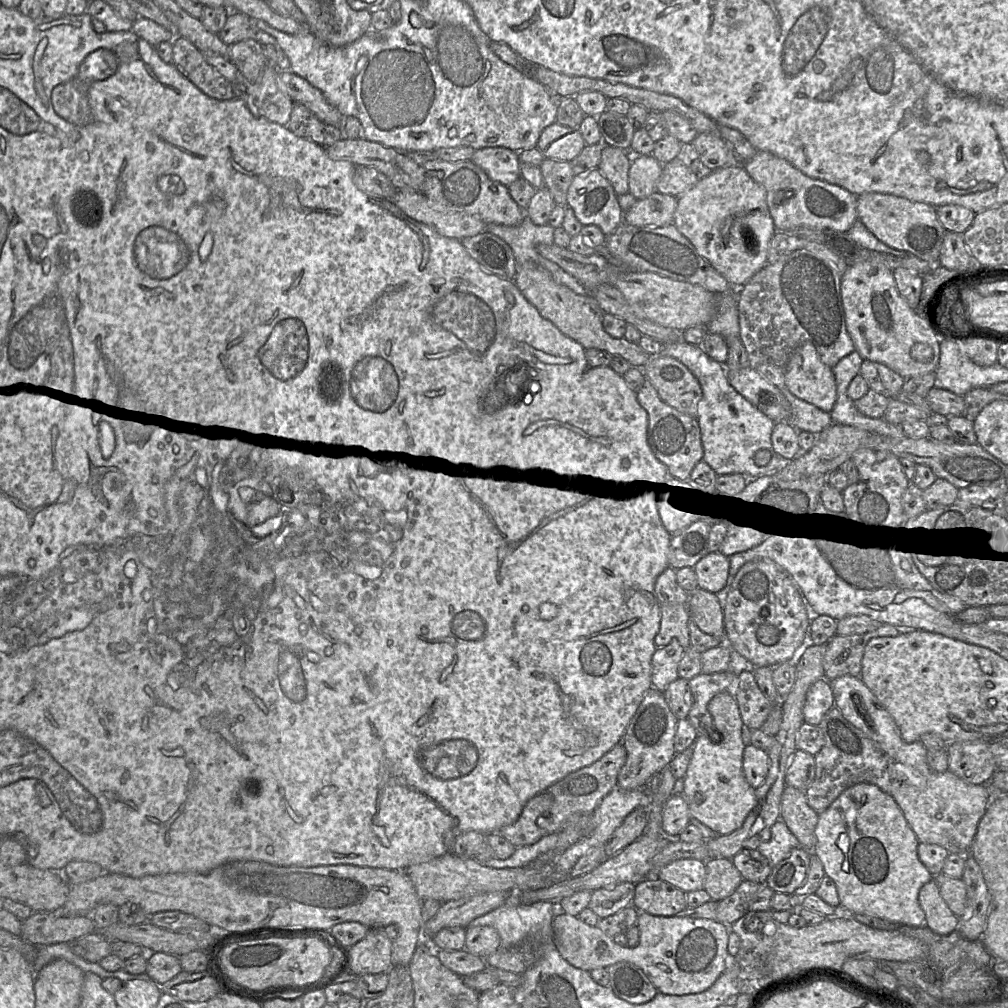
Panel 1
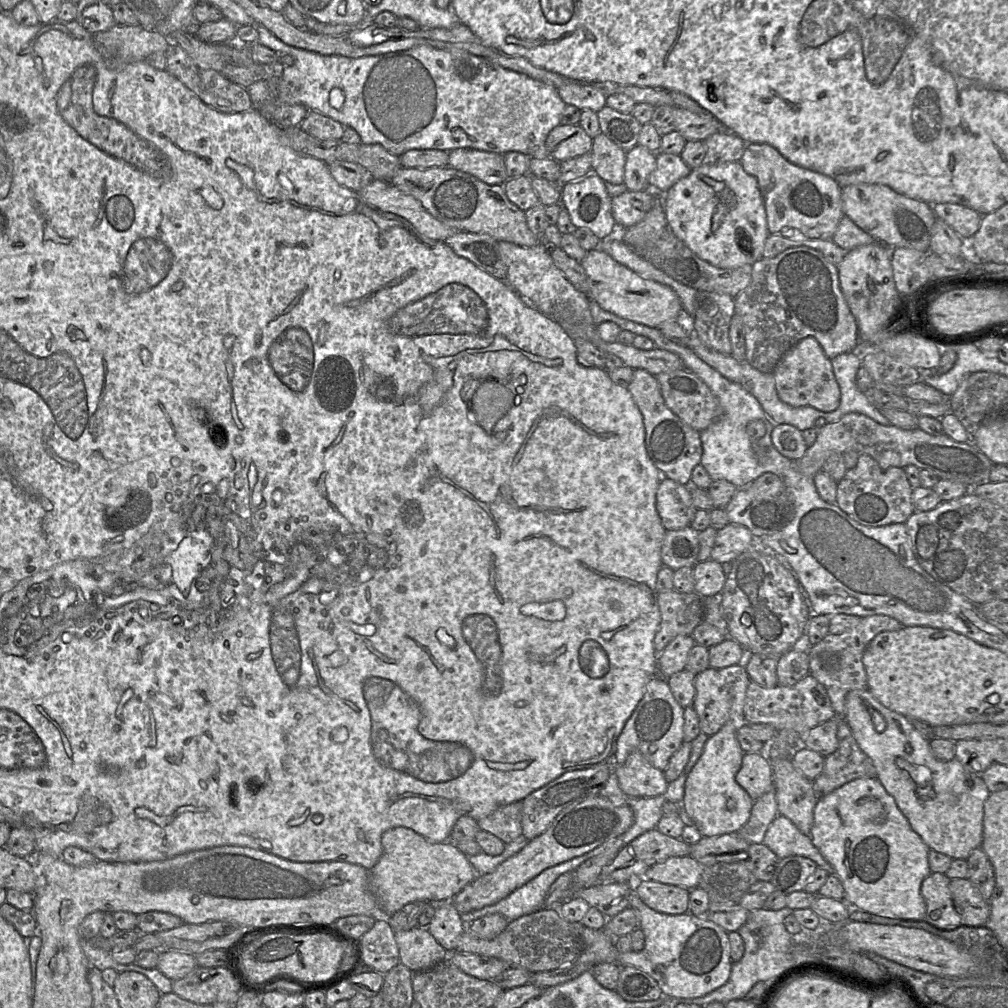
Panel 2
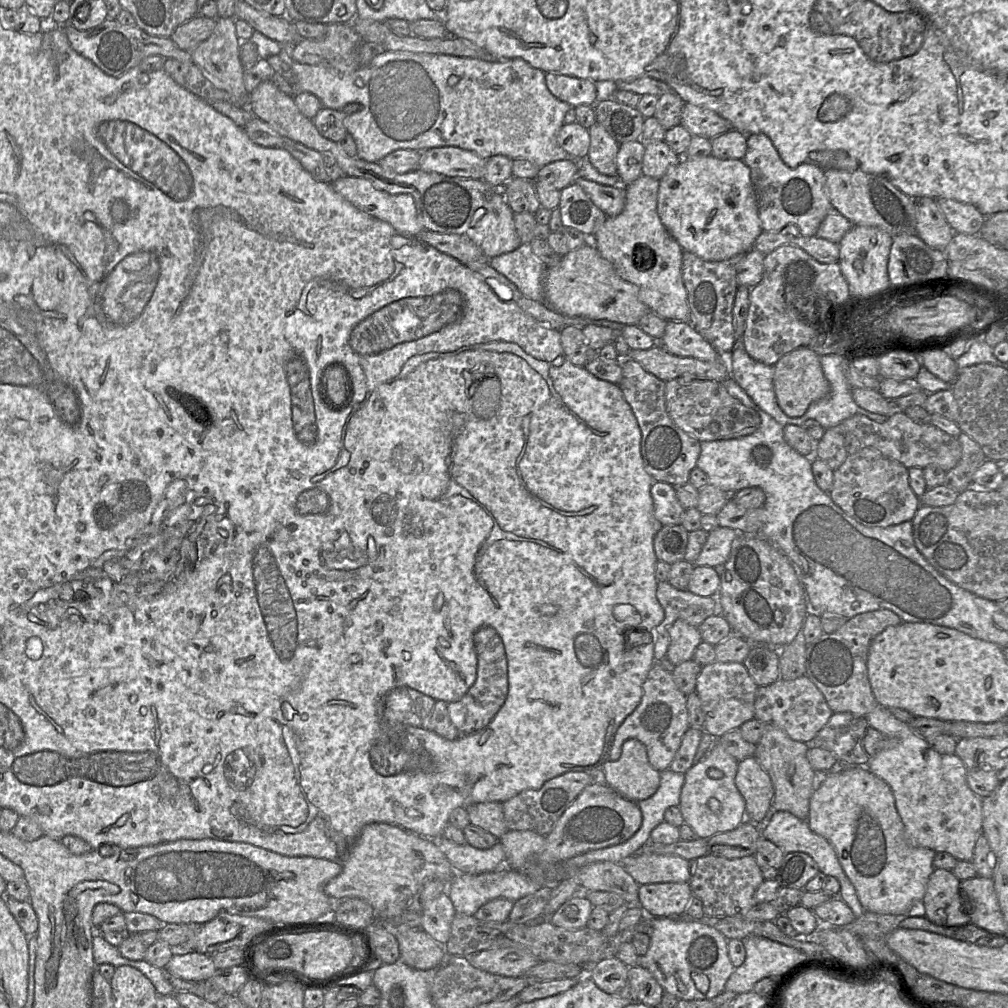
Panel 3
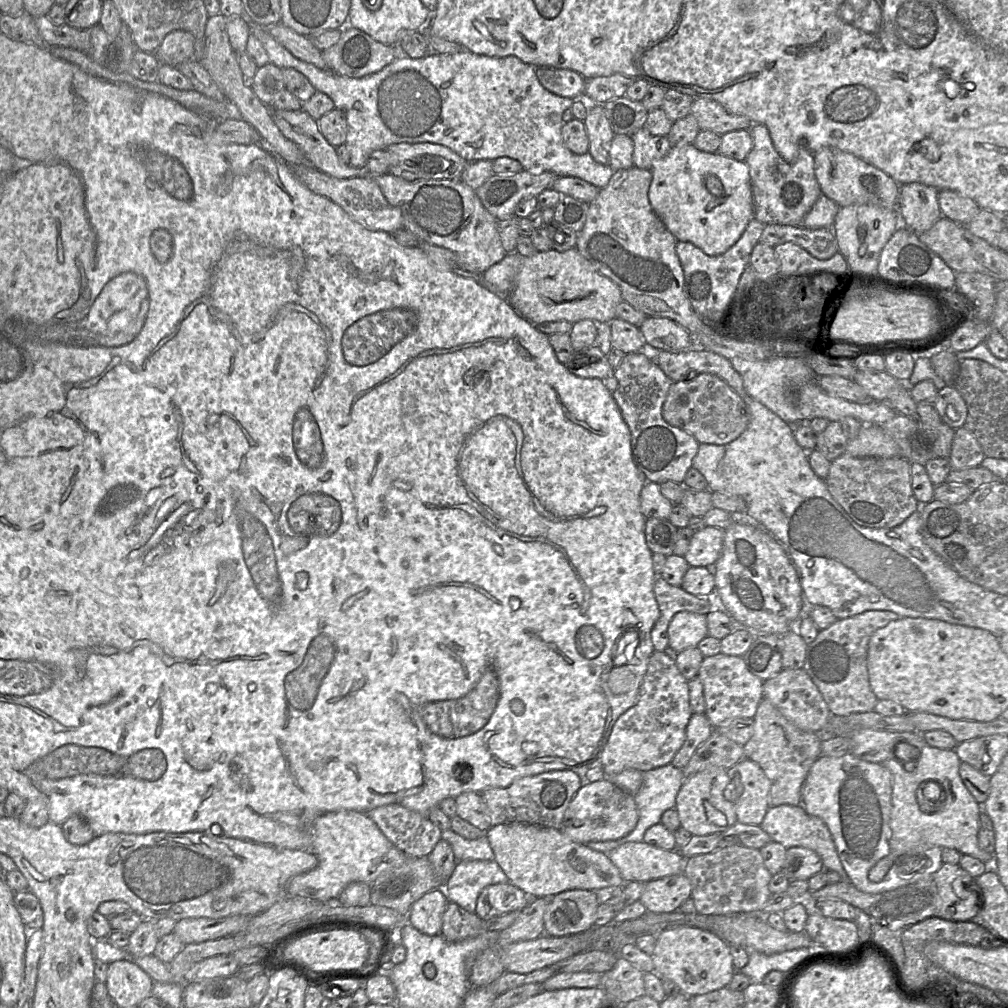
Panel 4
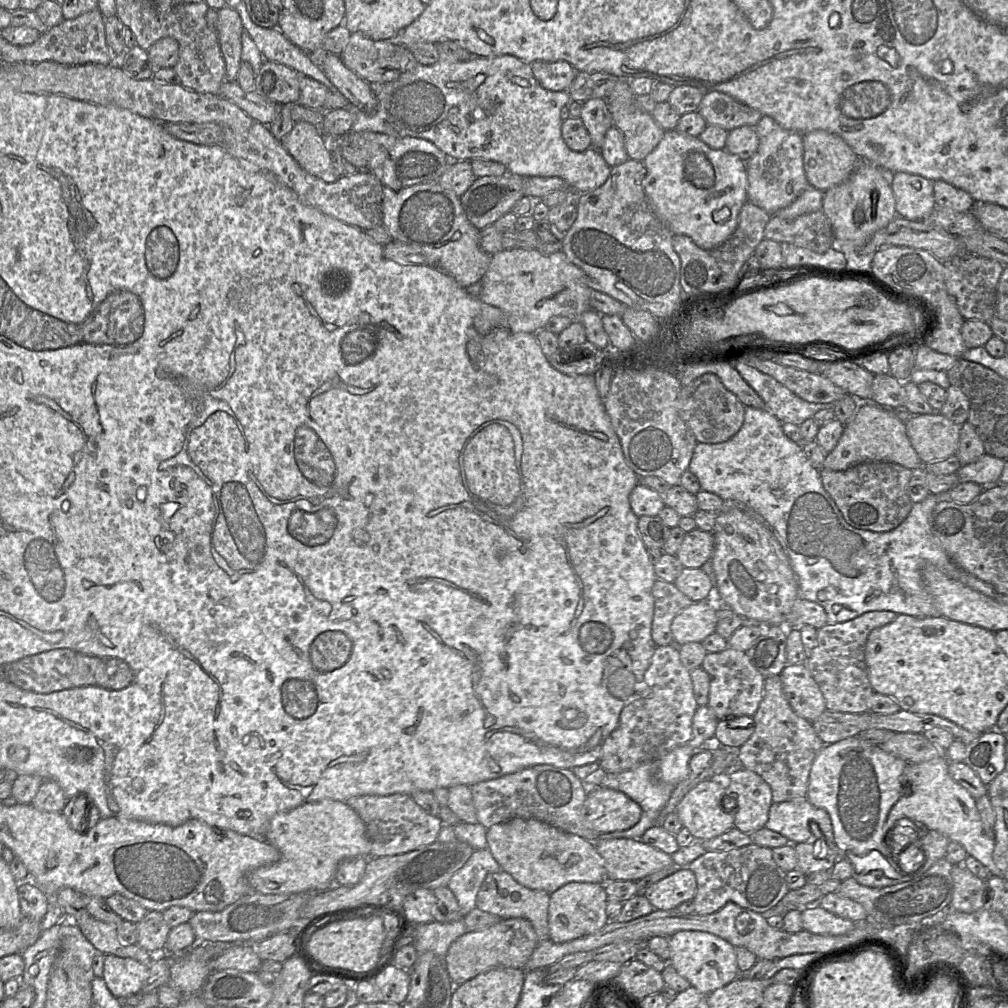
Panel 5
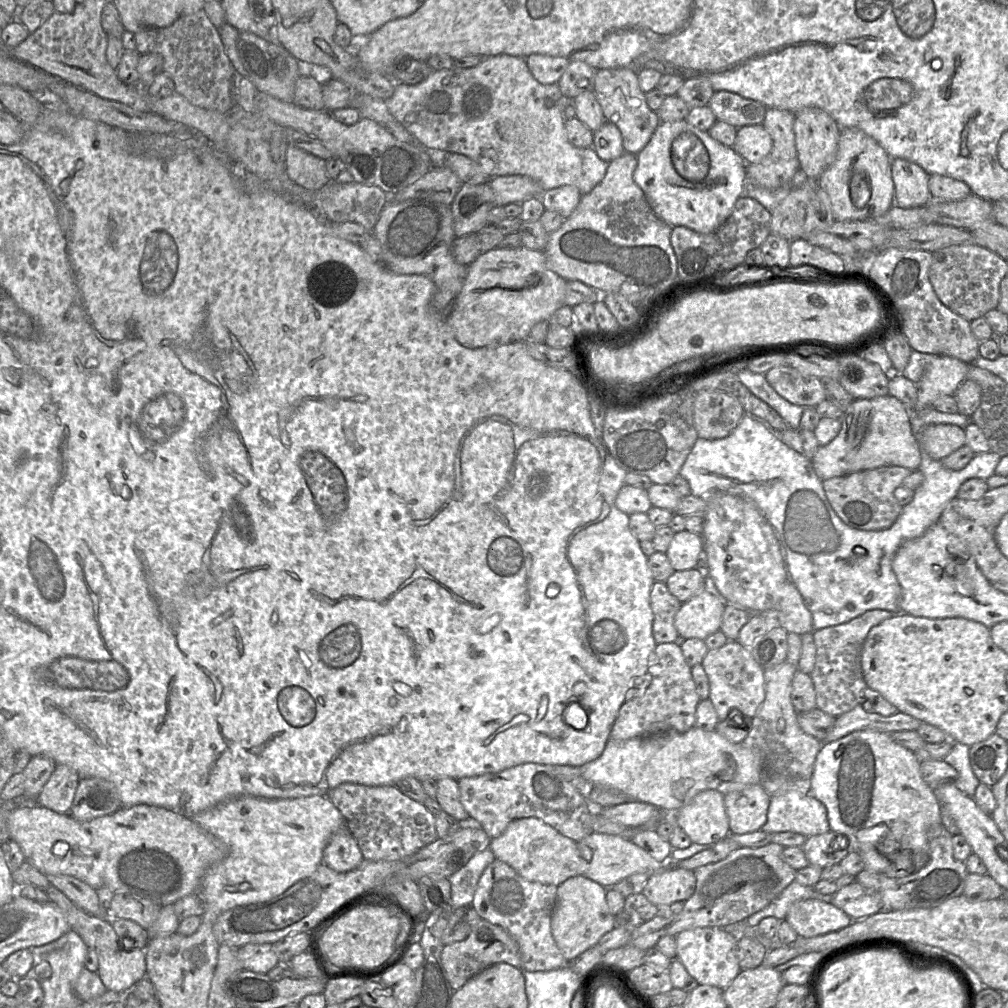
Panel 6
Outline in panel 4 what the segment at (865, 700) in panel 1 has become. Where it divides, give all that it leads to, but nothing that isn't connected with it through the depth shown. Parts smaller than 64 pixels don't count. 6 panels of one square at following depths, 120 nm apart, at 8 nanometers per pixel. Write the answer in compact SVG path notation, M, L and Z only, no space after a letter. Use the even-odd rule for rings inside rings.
M926 744L920 749L913 771L907 771L905 764L897 758L881 764L892 775L890 854L869 871L870 881L882 881L898 857L919 855L933 847L953 848L962 855L967 854L992 865L994 854L983 850L978 843L982 805L977 803L960 777L961 760L955 750L935 748Z

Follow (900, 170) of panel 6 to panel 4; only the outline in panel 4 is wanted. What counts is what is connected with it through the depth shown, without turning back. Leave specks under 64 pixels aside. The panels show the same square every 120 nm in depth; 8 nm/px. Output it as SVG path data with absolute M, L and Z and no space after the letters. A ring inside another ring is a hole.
M919 182L900 185L900 224L913 232L929 230L941 217L938 189Z

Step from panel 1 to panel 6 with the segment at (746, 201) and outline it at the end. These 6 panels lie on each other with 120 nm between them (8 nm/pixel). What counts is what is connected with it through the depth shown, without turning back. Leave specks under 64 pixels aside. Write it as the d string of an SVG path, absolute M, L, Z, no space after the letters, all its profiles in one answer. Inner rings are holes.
M686 120L674 122L661 122L654 131L648 144L636 155L637 168L634 171L633 179L635 183L642 189L648 204L654 214L662 221L672 227L684 226L701 234L708 234L718 229L730 216L736 201L743 196L745 186L747 184L746 168L747 163L735 151L733 147L728 147L713 139L706 131L701 131L690 125Z

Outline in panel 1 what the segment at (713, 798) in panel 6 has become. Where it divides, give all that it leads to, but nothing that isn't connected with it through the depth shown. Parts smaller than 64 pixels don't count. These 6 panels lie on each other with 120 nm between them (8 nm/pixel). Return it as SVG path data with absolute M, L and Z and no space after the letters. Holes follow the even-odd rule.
M728 692L718 693L709 701L707 708L708 708L709 713L712 716L712 719L713 719L713 722L714 722L714 725L715 725L717 731L721 734L721 740L719 743L714 743L710 739L710 736L702 736L700 734L697 735L697 737L695 738L695 740L693 742L693 754L692 754L691 760L688 764L688 768L687 768L685 777L683 778L682 795L687 802L691 819L695 819L695 820L699 821L700 823L702 823L703 825L707 826L716 835L728 835L742 827L747 816L750 814L750 812L754 809L754 807L757 804L756 789L754 789L747 782L747 780L744 776L744 773L743 773L743 754L744 754L745 746L750 744L749 732L751 730L746 729L745 725L743 724L743 721L742 721L742 718L740 715L740 711L738 708L738 704L737 704L736 698L733 694L728 693Z

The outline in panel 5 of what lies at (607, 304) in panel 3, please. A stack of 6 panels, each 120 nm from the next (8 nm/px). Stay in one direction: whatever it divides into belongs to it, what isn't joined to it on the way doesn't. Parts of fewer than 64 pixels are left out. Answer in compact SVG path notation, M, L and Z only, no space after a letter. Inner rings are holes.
M503 249L491 256L487 271L481 279L482 290L479 299L490 306L502 310L508 318L508 330L513 333L535 334L543 329L549 319L564 316L578 320L590 308L589 298L592 289L586 284L584 272L569 261L562 252L543 255L537 249Z

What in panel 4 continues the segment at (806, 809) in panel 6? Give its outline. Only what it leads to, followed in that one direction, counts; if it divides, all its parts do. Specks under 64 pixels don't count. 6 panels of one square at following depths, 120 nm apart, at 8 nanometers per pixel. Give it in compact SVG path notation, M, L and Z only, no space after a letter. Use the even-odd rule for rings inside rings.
M801 804L770 806L760 827L773 842L782 844L786 849L803 847L813 850L822 859L824 870L836 871L841 876L841 881L850 882L827 825L820 818L808 814Z

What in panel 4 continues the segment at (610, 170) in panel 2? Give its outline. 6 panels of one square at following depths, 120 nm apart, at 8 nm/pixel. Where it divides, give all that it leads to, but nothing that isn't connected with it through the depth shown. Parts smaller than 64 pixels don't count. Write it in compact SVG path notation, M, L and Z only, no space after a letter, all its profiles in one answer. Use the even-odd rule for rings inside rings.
M590 105L584 124L589 138L588 152L596 162L609 165L609 149L615 133L603 105Z

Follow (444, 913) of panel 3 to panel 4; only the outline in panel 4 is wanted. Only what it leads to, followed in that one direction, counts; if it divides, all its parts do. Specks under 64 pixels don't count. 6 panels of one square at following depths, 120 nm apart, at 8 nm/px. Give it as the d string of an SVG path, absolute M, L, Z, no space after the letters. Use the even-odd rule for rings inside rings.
M443 888L425 893L411 906L406 921L422 933L437 935L442 932L443 914L449 899Z

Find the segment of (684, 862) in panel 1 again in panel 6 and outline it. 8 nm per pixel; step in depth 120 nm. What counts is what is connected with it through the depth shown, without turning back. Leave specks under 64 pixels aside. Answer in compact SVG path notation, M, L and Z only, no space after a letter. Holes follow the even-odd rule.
M593 832L584 837L578 844L579 843L586 844L592 852L592 858L588 862L588 869L584 876L599 883L605 888L613 887L632 874L652 872L661 867L661 864L647 851L634 844L632 840L619 835Z

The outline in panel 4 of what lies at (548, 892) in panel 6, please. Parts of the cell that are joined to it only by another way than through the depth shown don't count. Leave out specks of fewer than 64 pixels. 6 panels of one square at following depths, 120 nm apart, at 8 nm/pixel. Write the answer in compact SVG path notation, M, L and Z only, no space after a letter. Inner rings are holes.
M509 883L485 887L477 899L476 914L483 920L505 913L522 910L532 899L523 890Z

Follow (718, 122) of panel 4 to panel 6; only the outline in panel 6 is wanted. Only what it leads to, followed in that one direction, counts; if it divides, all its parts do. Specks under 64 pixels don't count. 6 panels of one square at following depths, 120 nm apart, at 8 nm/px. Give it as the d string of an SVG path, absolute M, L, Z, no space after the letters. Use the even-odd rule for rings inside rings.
M716 91L708 105L717 121L726 122L737 129L762 124L767 107L729 91Z

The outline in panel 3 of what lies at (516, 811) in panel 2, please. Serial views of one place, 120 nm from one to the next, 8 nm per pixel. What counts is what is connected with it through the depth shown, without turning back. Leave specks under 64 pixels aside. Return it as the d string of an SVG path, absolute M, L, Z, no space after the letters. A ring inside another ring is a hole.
M491 801L476 803L468 806L466 811L469 816L470 824L491 833L497 839L509 830L504 821L501 802Z

